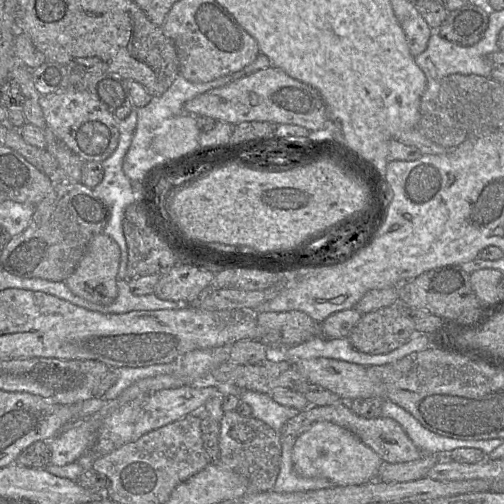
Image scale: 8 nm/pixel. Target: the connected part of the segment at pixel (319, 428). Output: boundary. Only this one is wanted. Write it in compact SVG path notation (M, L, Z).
M327 421L314 423L293 446L295 471L307 478L325 478L333 485L361 485L376 480L383 460L349 430Z

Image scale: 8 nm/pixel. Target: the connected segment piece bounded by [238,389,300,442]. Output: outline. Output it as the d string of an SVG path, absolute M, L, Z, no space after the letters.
M238 389L238 397L241 402L251 407L252 417L263 421L279 435L280 442L281 432L286 422L300 413L295 408L276 403L269 394Z

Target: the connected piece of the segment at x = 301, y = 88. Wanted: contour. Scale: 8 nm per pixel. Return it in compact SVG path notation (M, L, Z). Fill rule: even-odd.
M273 66L194 97L185 103L184 113L195 117L210 117L232 125L246 121L268 121L299 125L309 131L323 129L328 121L327 109L319 91Z

